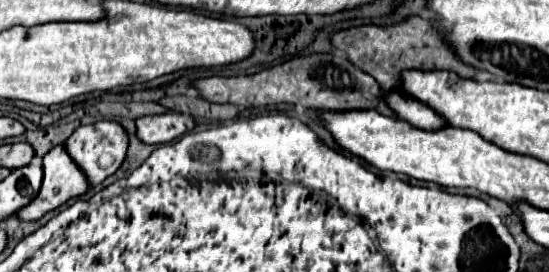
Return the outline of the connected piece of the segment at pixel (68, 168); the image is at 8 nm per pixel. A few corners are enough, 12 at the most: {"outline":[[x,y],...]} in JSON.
{"outline":[[64,145],[44,155],[40,193],[16,217],[38,221],[44,213],[84,195],[84,173]]}

